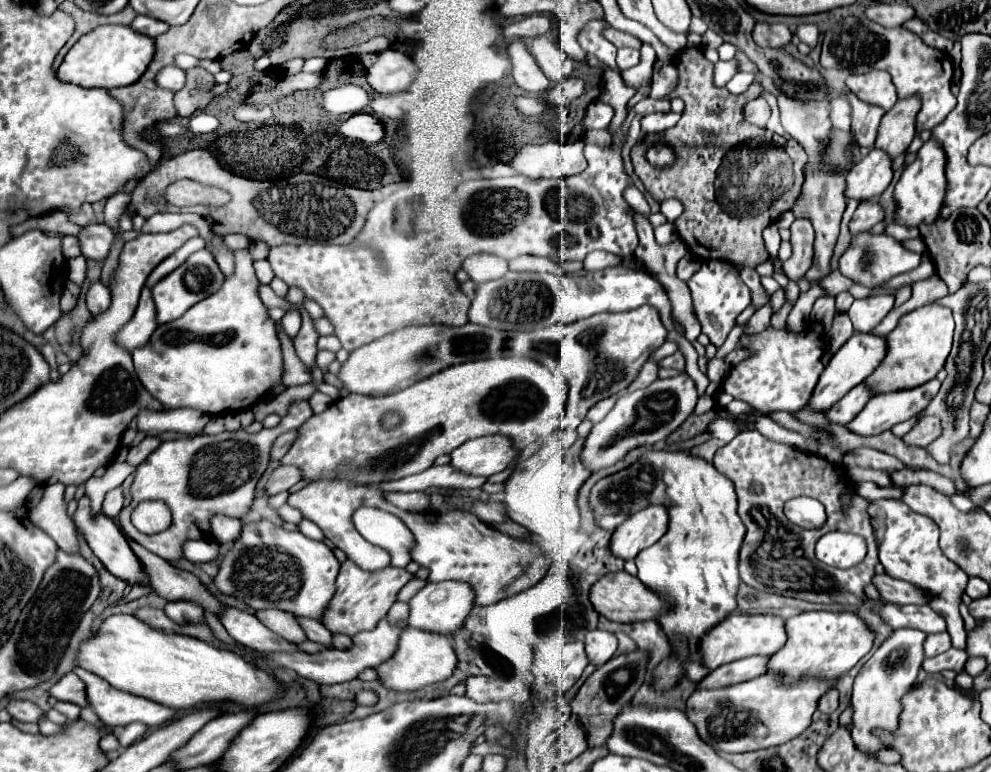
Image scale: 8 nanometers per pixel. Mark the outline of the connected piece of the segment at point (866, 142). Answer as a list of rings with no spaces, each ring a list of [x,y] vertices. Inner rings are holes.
[[[827,85],[827,101],[835,99],[837,95],[845,95],[849,105],[851,105],[851,131],[857,139],[857,143],[861,147],[873,147],[873,141],[877,137],[877,127],[879,127],[879,121],[883,117],[883,109],[875,107],[875,105],[869,105],[869,103],[863,103],[859,101],[853,93],[849,93],[847,89],[841,89],[841,91],[835,91],[831,85]]]

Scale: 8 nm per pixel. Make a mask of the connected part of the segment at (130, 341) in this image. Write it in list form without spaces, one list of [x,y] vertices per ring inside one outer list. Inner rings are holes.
[[[145,287],[133,317],[119,329],[119,335],[115,335],[115,343],[127,351],[139,349],[143,345],[147,345],[147,341],[155,329],[157,329],[155,305],[151,299],[151,289]]]

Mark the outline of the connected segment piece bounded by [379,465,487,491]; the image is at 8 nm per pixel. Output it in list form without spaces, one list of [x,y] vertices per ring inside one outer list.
[[[433,465],[417,475],[409,475],[409,477],[397,479],[397,481],[379,483],[379,487],[387,489],[387,491],[425,491],[429,487],[477,489],[477,487],[483,487],[485,481],[487,481],[485,477],[473,477],[473,475],[459,473],[451,465],[443,465],[443,467]]]

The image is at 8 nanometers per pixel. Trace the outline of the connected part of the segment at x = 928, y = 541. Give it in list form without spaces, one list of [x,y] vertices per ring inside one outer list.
[[[893,499],[873,501],[869,505],[869,515],[879,543],[879,559],[885,565],[887,575],[935,591],[937,597],[931,601],[931,607],[947,621],[947,633],[951,635],[953,647],[965,649],[967,633],[965,633],[963,617],[959,613],[959,601],[967,587],[969,575],[961,571],[951,559],[947,559],[945,553],[941,551],[939,527],[935,525],[935,521],[907,509],[903,501],[893,501]]]

